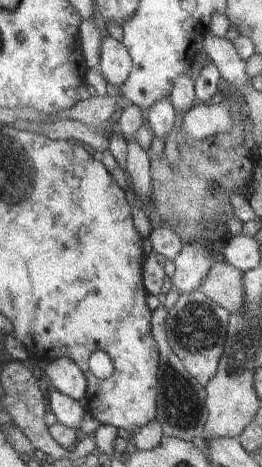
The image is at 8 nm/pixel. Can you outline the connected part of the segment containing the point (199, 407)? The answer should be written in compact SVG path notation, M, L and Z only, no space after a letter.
M163 305L151 312L151 332L159 351L158 389L156 398L156 420L161 424L164 436L181 438L190 442L203 436L208 412L206 409L206 390L195 380L185 365L173 354L167 342L165 322L168 311Z

